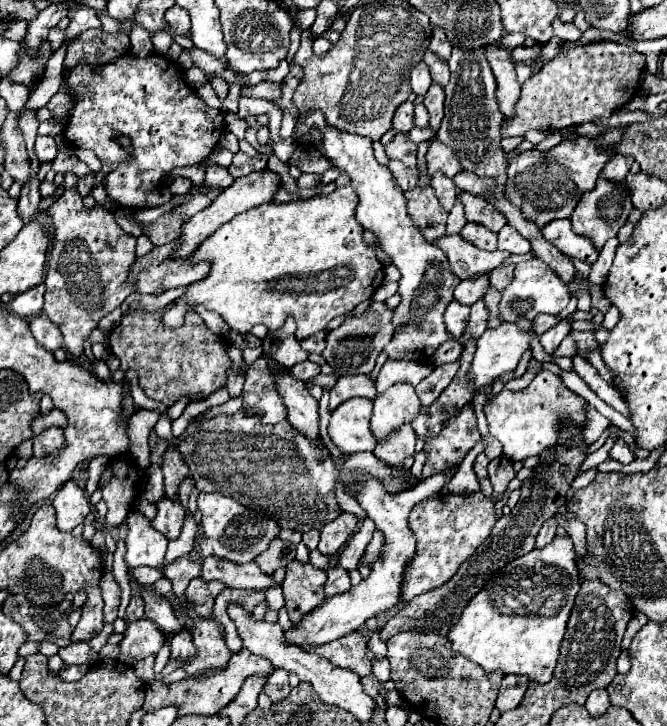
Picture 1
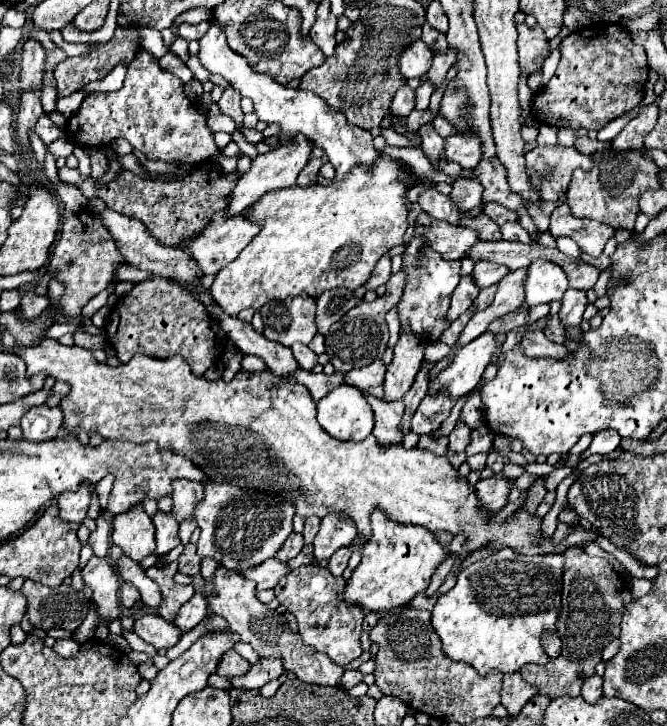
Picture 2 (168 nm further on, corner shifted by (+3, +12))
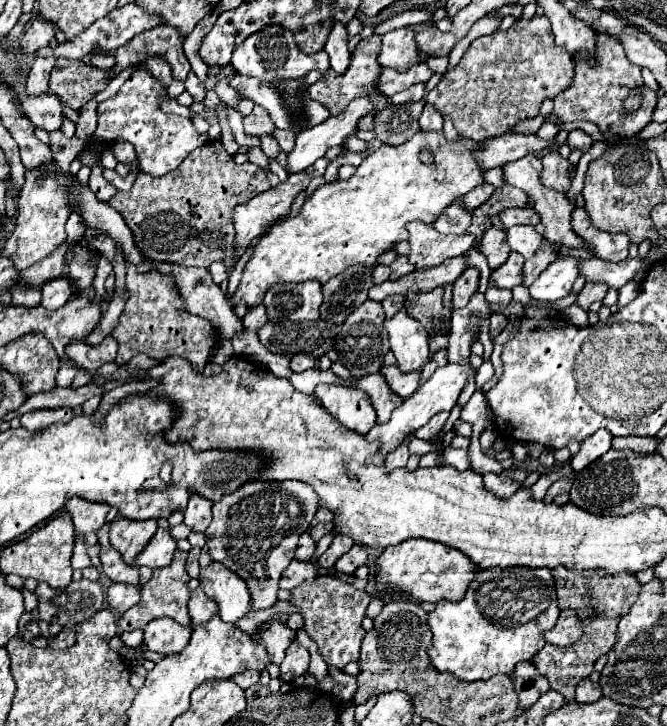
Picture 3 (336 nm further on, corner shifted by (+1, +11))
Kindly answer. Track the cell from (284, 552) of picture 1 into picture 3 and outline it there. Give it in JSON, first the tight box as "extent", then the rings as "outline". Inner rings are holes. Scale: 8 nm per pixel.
{"extent":[295,533,315,561],"outline":[[[303,533],[299,537],[299,547],[295,551],[295,559],[297,561],[309,561],[313,551],[315,551],[315,541],[309,537],[309,533]]]}

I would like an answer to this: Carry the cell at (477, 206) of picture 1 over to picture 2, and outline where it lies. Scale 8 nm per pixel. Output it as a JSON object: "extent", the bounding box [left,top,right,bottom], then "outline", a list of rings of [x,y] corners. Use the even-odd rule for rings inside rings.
{"extent":[485,202,517,226],"outline":[[[493,202],[485,204],[485,214],[487,214],[491,220],[495,220],[499,226],[505,224],[505,222],[509,222],[509,220],[513,220],[513,222],[517,220],[517,212],[509,210],[509,208],[501,206],[501,204],[493,204]]]}

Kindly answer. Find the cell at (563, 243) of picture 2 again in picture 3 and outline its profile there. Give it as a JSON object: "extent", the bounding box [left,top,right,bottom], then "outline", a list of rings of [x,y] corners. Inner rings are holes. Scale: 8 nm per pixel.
{"extent":[507,225,545,259],"outline":[[[515,225],[507,229],[507,241],[509,241],[511,251],[517,251],[527,259],[527,257],[533,257],[535,251],[545,243],[545,237],[539,235],[529,225]]]}

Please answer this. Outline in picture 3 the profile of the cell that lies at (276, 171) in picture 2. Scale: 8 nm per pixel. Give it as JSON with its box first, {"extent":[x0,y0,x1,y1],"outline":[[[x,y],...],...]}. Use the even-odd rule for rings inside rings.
{"extent":[287,97,371,173],"outline":[[[361,97],[351,101],[341,115],[329,117],[323,125],[297,133],[295,147],[287,153],[287,173],[305,171],[319,157],[323,157],[329,147],[341,145],[341,141],[357,129],[357,121],[365,113],[371,113],[371,101]]]}

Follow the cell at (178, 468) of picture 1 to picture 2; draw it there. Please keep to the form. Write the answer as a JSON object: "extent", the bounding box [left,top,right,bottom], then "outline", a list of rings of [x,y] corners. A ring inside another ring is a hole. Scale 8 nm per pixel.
{"extent":[173,480,205,522],"outline":[[[175,480],[173,482],[173,516],[177,522],[193,518],[195,506],[201,502],[205,494],[205,486],[199,482],[189,480]]]}

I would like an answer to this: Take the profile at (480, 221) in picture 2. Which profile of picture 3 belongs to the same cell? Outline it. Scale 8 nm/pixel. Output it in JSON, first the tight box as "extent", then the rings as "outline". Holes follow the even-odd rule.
{"extent":[479,227,511,269],"outline":[[[489,227],[483,233],[483,239],[479,243],[479,251],[487,257],[491,269],[499,267],[509,257],[509,253],[511,253],[511,249],[507,245],[505,231],[503,229],[497,229],[497,227]]]}

